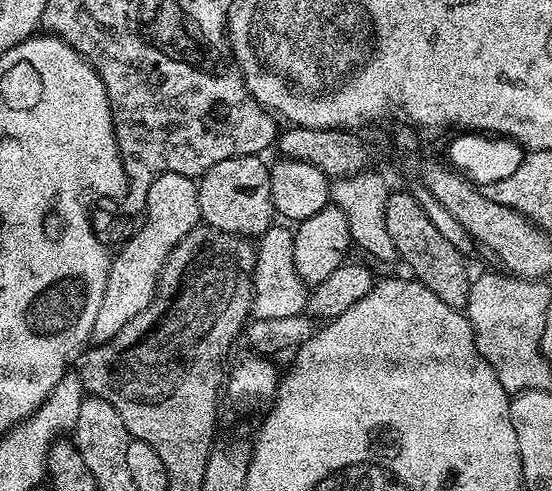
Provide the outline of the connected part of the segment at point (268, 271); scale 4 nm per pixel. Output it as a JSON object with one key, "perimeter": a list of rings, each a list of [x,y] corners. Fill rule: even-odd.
{"perimeter":[[[272,225],[256,243],[254,266],[254,296],[250,313],[256,319],[275,319],[303,314],[308,307],[308,285],[296,273],[296,261],[292,261],[294,232],[289,226]]]}

